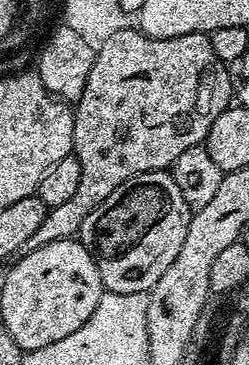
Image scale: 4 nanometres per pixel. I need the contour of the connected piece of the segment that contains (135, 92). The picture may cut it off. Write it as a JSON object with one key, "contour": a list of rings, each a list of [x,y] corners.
{"contour":[[[128,26],[117,31],[117,34],[110,35],[106,39],[105,44],[97,49],[93,70],[89,70],[89,78],[85,82],[85,90],[73,108],[75,113],[75,121],[73,122],[73,154],[77,158],[77,162],[81,162],[81,183],[78,184],[77,191],[73,193],[73,198],[69,198],[61,206],[48,208],[45,222],[41,222],[41,226],[37,226],[37,231],[26,240],[22,251],[32,252],[49,242],[70,240],[78,237],[81,230],[81,222],[85,222],[85,218],[89,218],[89,214],[93,214],[93,210],[97,210],[97,206],[101,206],[101,202],[105,202],[105,198],[109,198],[109,194],[113,194],[113,190],[117,190],[117,186],[121,186],[121,182],[129,182],[129,178],[133,178],[137,174],[161,172],[170,169],[171,165],[177,162],[177,158],[181,158],[181,154],[185,154],[185,150],[200,147],[206,141],[209,134],[209,126],[213,126],[213,122],[217,119],[217,114],[221,114],[226,108],[232,107],[233,84],[231,88],[231,72],[232,69],[224,64],[222,60],[219,60],[217,54],[213,54],[211,37],[205,32],[181,34],[177,38],[149,38],[144,32],[139,31],[138,27]]]}

